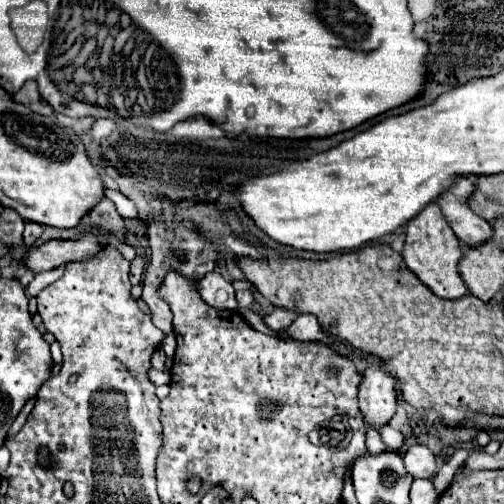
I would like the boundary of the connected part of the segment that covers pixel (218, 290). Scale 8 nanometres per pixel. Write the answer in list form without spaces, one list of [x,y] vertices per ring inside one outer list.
[[[218,272],[206,274],[196,284],[196,290],[204,298],[204,302],[208,302],[208,306],[212,306],[216,310],[236,310],[234,288]]]

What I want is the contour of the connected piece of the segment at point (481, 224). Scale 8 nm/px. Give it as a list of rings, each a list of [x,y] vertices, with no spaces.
[[[462,176],[448,192],[436,200],[456,238],[468,248],[480,246],[492,238],[492,226],[474,214],[466,204],[474,190],[476,186],[470,182],[470,178]]]

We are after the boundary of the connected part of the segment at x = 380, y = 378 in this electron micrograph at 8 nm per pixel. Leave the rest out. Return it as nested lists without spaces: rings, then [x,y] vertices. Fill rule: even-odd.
[[[372,360],[362,374],[358,408],[364,422],[376,430],[388,424],[396,412],[394,378],[384,372],[384,364],[380,360]]]

